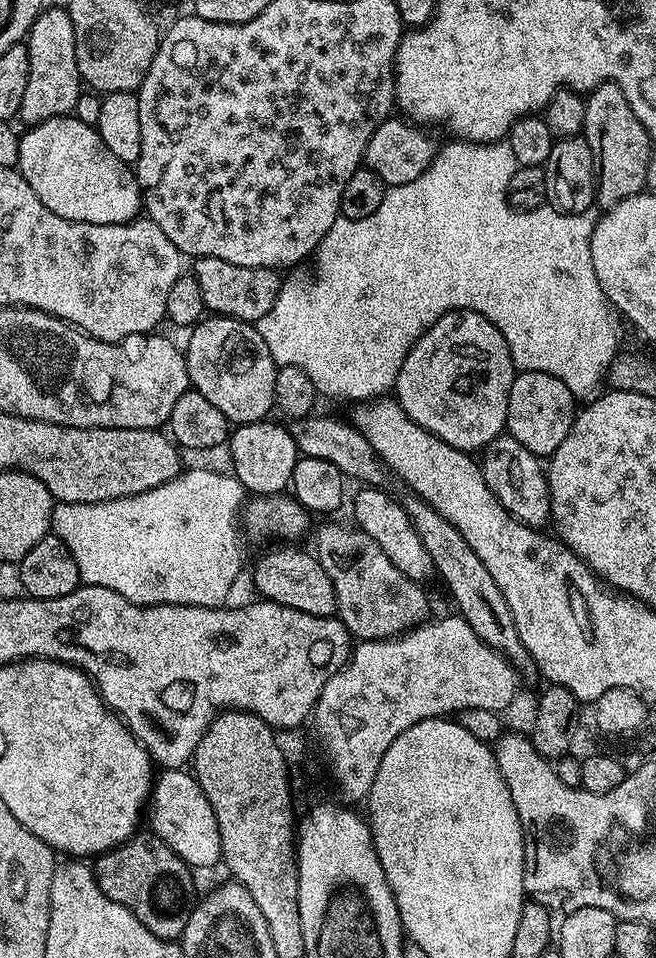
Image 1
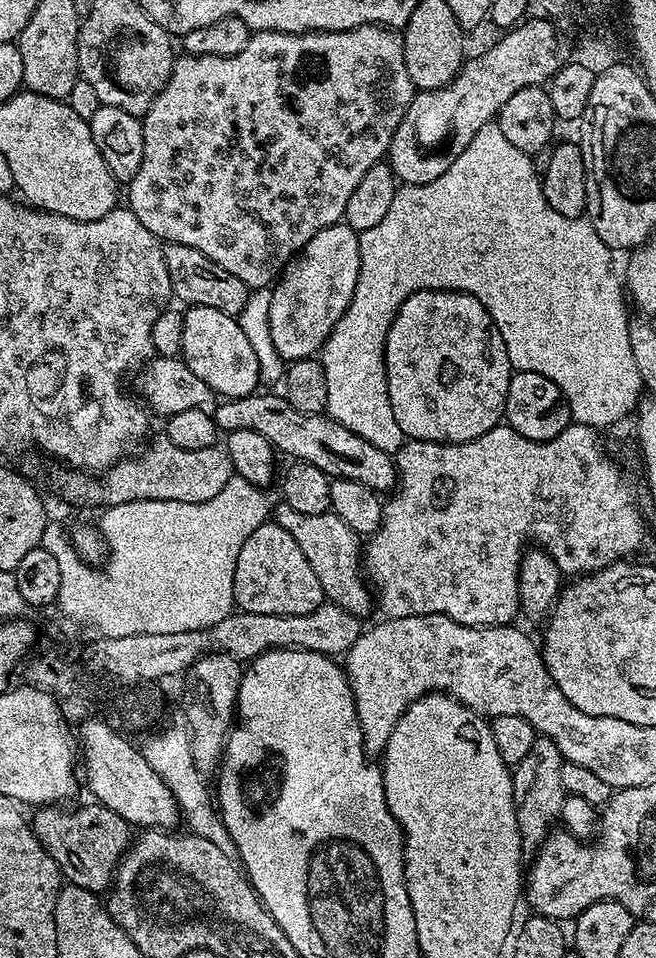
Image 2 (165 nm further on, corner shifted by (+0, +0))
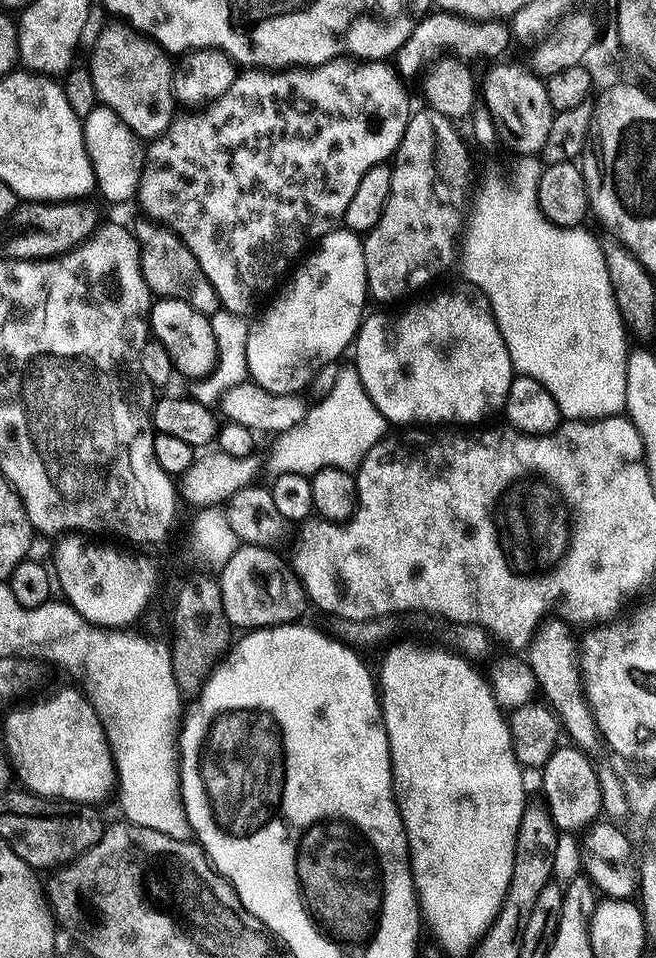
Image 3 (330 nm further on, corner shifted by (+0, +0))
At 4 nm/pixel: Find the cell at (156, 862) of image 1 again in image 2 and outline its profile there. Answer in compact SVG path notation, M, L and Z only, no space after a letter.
M99 802L91 803L72 809L68 806L40 806L30 816L30 823L32 833L56 860L61 877L67 883L100 894L113 883L121 855L128 851L134 839L134 828L122 818L122 814L114 814L114 810Z

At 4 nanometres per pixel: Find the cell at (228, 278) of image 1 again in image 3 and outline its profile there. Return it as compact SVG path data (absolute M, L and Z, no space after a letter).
M140 218L136 225L131 225L130 231L136 238L136 245L140 247L142 278L152 293L160 298L184 300L190 306L194 306L194 310L209 318L221 311L218 294L214 286L210 286L206 274L202 274L198 258L190 254L188 247L175 232L149 218Z

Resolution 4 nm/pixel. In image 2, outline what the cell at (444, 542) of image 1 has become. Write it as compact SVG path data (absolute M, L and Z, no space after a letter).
M283 395L239 396L233 400L225 399L214 408L216 427L227 434L234 430L254 430L270 442L277 453L284 452L293 461L318 466L330 478L362 482L362 486L373 488L377 494L388 494L397 487L395 459L389 453L378 450L378 446L370 446L366 438L346 430L331 416L321 414L302 414L298 410L286 406Z

